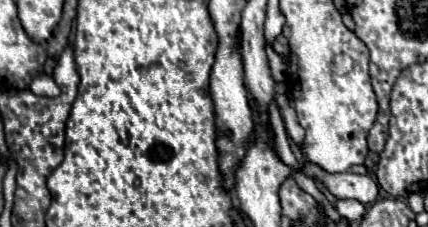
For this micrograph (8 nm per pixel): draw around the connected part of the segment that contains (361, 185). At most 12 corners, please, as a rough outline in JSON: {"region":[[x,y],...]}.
{"region":[[310,161],[306,177],[320,181],[338,199],[368,205],[378,197],[370,175],[332,175]]}

